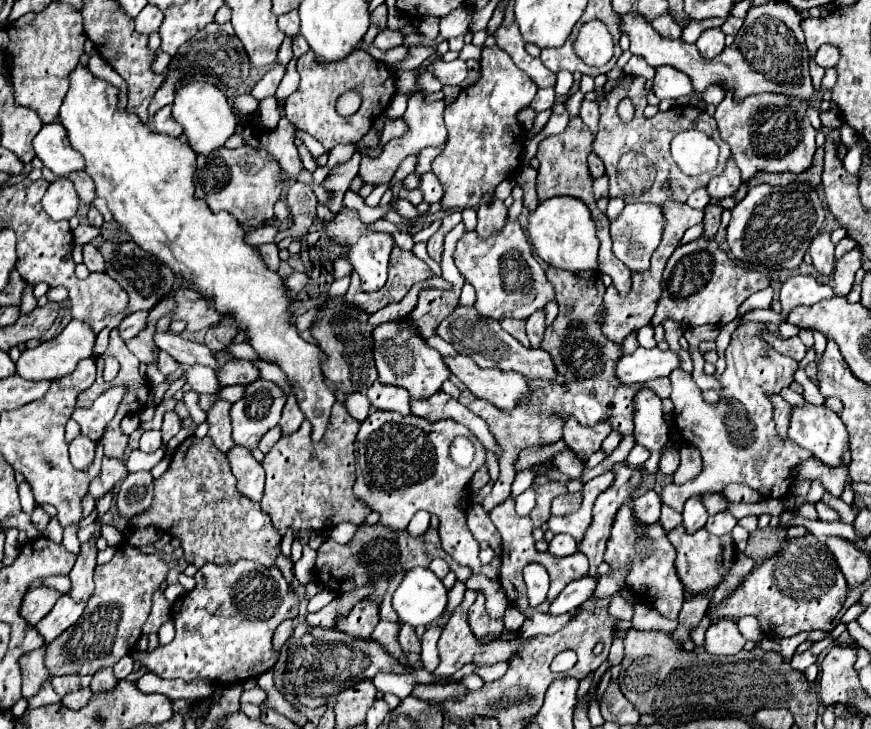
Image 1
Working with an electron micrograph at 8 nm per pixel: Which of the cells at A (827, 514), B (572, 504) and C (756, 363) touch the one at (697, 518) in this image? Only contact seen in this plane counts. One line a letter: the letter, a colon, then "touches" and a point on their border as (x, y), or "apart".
A: apart
B: apart
C: touches (687, 499)

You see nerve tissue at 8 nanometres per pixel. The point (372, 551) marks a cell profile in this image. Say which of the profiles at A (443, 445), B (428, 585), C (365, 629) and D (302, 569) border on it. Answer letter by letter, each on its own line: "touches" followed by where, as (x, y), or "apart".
A: touches (451, 555)
B: touches (416, 566)
C: touches (373, 600)
D: touches (315, 565)

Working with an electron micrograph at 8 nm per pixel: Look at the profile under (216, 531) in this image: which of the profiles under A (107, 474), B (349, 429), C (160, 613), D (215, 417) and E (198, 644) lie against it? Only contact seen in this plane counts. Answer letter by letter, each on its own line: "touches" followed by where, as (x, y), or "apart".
A: apart
B: touches (271, 520)
C: apart
D: touches (215, 445)
E: touches (237, 561)

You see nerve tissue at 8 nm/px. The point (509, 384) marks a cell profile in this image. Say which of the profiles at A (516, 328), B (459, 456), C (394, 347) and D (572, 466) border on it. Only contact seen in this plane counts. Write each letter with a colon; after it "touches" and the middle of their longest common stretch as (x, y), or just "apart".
A: apart
B: apart
C: touches (446, 365)
D: apart

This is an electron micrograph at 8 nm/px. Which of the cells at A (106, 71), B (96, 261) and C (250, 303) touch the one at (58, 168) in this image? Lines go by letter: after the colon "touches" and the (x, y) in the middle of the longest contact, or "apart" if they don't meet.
A: apart
B: apart
C: touches (71, 144)

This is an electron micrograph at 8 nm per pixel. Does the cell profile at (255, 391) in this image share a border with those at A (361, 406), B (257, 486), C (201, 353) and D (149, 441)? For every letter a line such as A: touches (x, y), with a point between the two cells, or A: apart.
A: apart
B: touches (243, 446)
C: apart
D: apart

